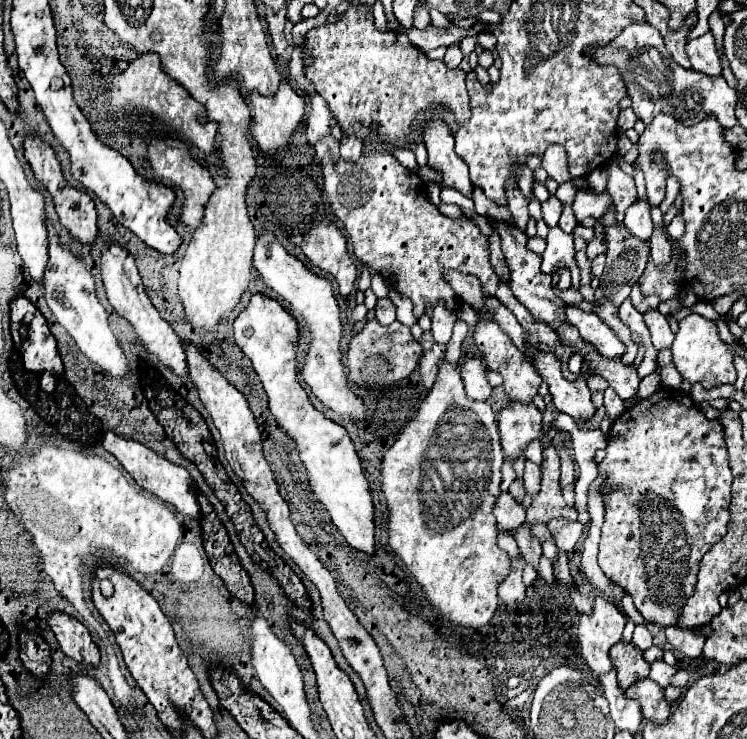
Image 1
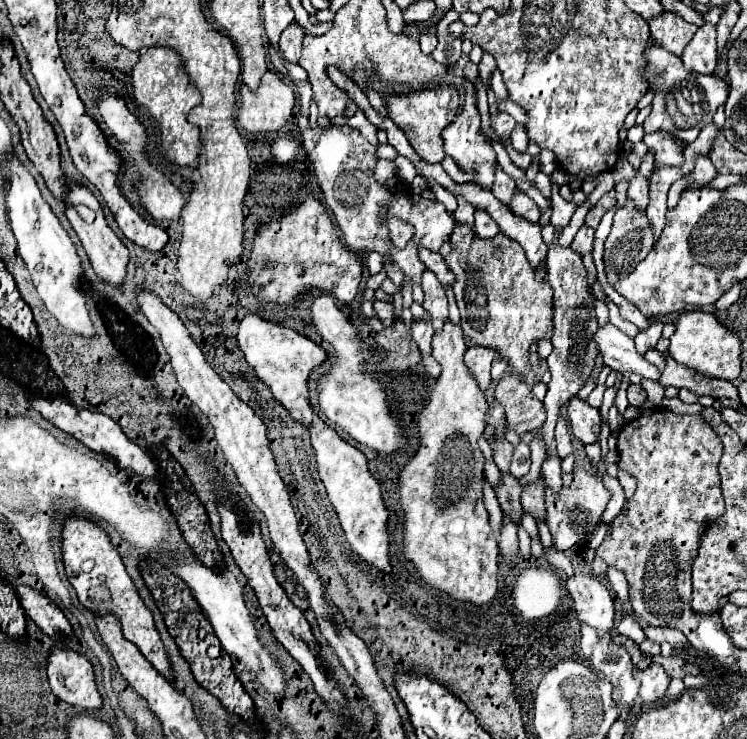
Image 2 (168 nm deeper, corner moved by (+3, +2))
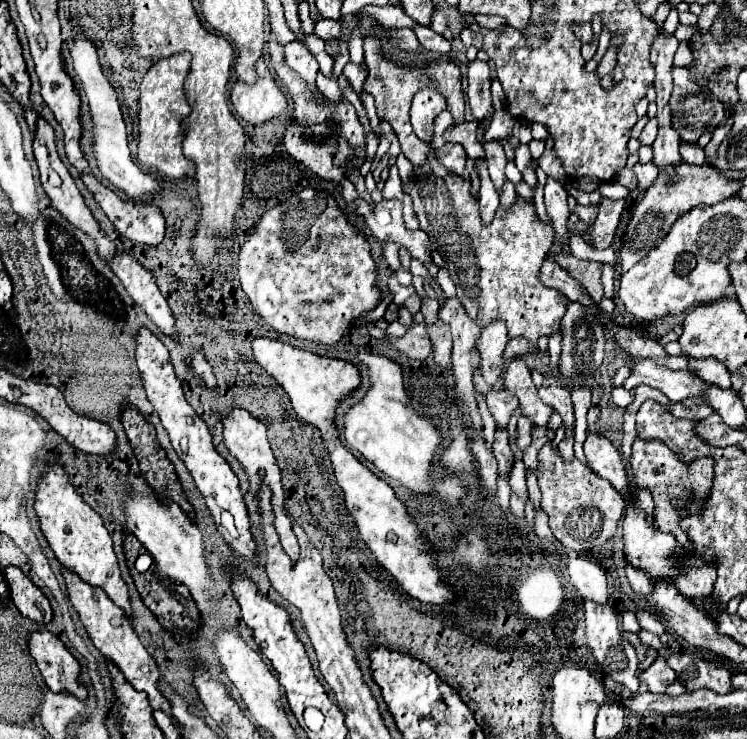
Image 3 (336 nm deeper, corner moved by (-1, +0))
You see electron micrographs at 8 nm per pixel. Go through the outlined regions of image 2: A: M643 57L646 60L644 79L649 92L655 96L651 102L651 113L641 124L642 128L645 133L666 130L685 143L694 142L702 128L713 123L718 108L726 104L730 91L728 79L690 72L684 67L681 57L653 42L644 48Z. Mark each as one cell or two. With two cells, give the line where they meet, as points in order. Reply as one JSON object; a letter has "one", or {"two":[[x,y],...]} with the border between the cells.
{"A":"one"}

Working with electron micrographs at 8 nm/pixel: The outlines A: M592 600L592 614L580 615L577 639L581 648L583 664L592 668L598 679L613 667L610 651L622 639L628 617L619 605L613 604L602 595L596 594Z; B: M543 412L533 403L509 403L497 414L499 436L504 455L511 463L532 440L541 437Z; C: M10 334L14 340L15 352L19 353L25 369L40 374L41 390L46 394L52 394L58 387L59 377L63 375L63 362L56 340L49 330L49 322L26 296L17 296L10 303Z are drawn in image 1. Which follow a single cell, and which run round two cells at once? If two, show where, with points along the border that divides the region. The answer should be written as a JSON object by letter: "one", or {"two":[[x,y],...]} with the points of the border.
{"A":"one","B":"one","C":"one"}

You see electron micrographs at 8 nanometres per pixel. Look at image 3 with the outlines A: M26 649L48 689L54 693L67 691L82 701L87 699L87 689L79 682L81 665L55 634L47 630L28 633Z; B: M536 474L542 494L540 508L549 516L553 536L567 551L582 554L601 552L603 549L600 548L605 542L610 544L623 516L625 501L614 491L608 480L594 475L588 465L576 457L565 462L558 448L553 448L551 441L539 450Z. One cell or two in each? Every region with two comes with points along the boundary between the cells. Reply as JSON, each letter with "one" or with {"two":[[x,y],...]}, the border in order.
{"A":"one","B":"one"}

